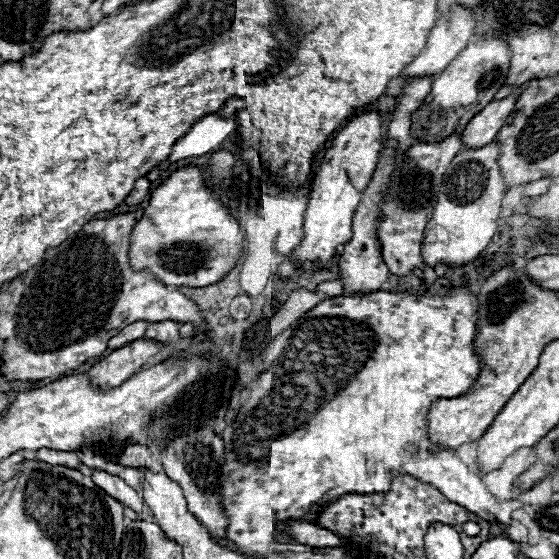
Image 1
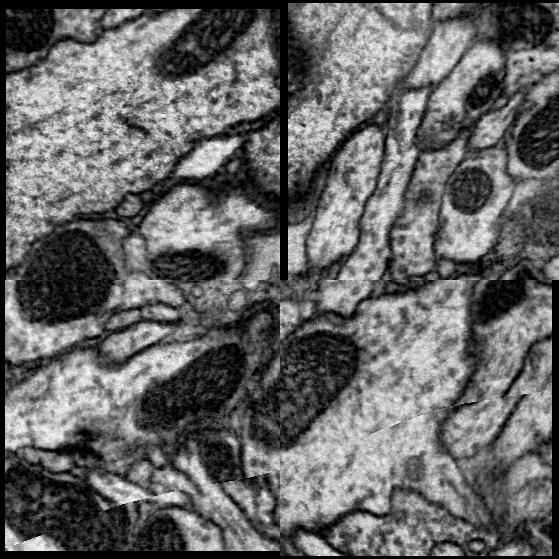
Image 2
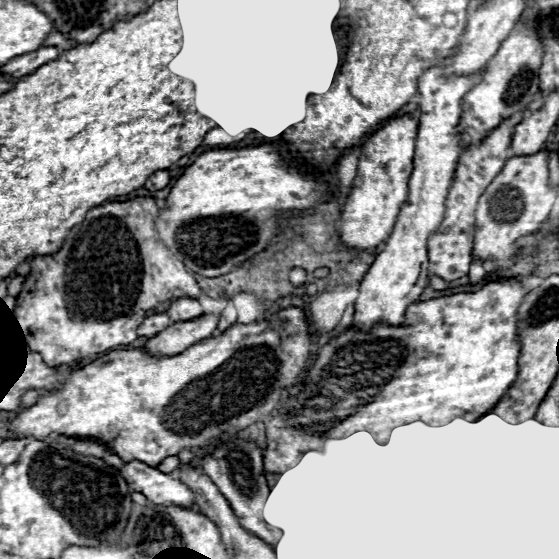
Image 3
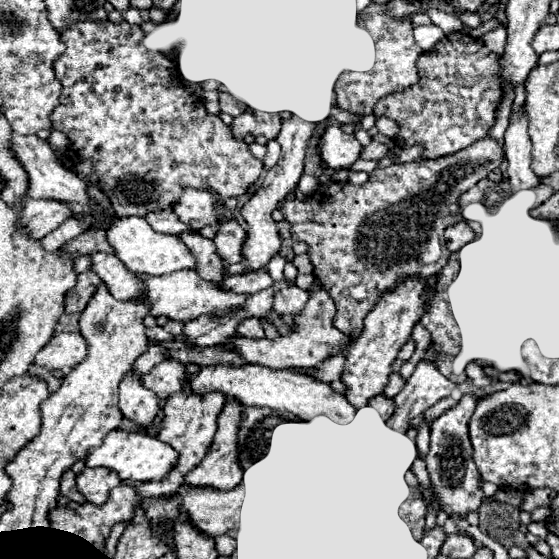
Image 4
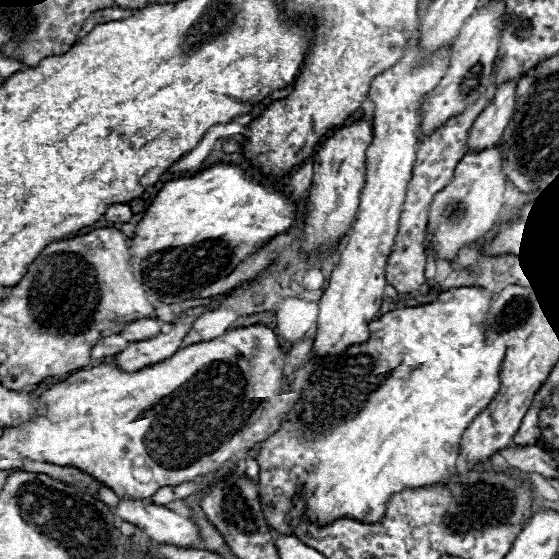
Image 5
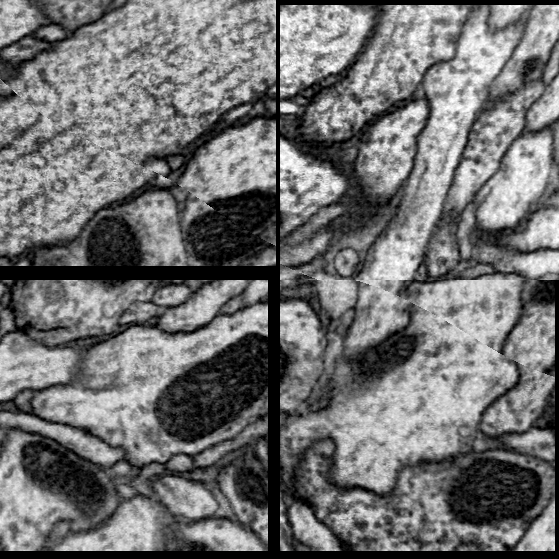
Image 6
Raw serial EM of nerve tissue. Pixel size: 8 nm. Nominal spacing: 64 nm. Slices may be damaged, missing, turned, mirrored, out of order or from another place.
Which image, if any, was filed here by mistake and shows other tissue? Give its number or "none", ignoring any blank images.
4

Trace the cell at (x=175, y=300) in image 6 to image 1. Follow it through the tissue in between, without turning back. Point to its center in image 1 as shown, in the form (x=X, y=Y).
(x=167, y=332)

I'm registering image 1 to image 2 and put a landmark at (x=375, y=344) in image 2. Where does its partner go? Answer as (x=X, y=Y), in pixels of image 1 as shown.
(x=395, y=329)

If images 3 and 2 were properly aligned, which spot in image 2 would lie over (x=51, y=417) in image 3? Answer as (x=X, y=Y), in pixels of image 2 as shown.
(x=18, y=429)

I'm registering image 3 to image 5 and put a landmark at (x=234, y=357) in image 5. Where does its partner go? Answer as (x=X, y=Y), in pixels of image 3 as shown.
(x=271, y=339)

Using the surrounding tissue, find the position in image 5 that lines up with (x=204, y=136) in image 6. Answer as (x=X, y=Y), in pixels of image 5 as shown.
(x=166, y=178)

